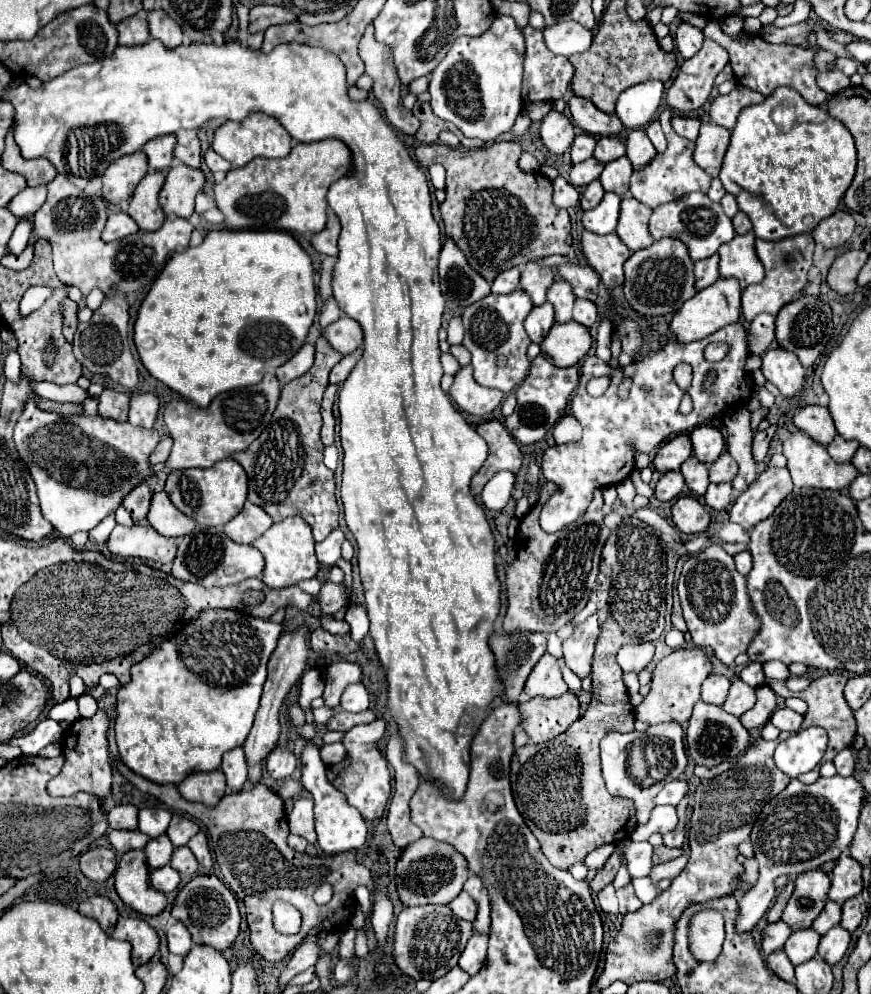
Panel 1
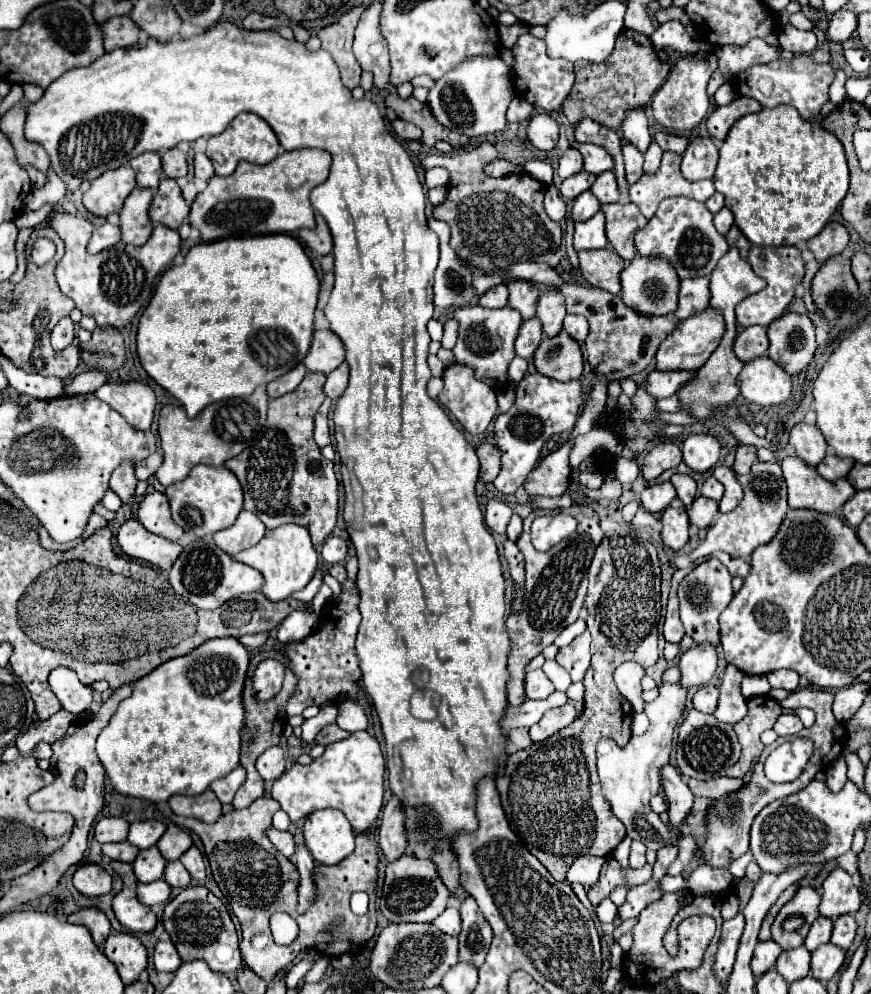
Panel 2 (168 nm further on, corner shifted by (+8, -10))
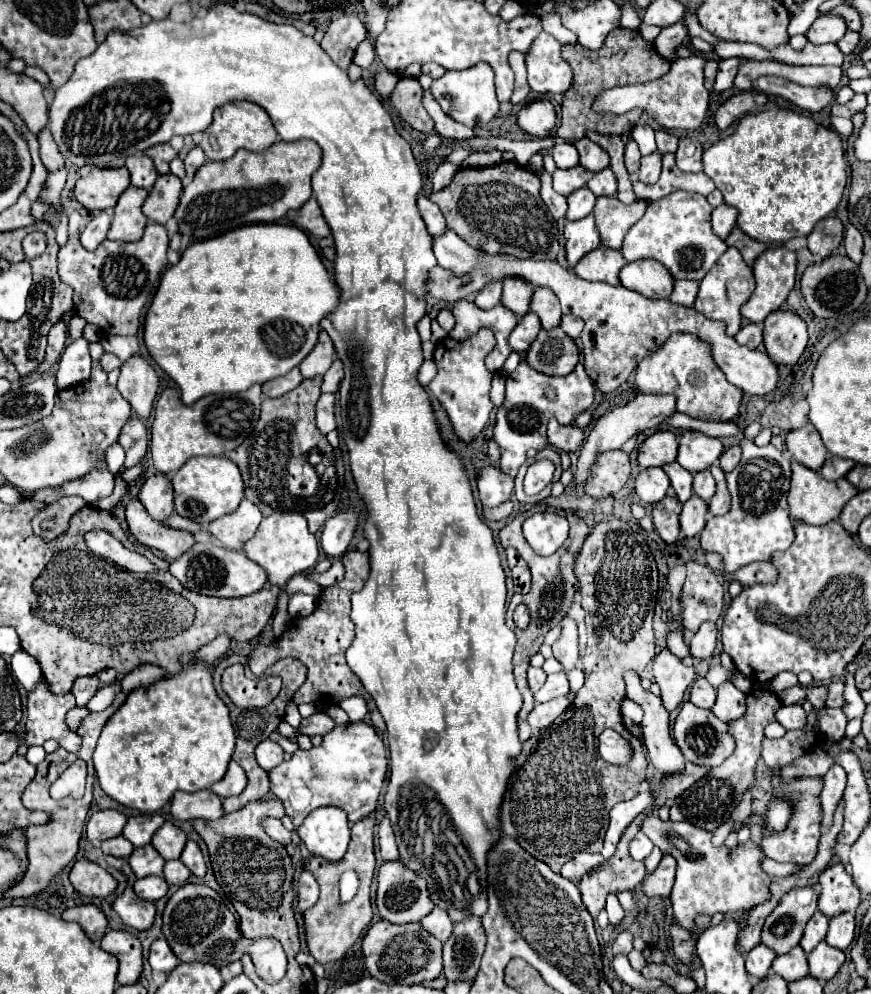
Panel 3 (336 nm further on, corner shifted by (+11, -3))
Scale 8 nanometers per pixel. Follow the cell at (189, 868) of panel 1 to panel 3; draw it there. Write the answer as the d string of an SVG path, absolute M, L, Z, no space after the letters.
M166 861L166 865L164 865L164 879L170 885L174 885L174 883L182 885L182 883L188 881L188 877L190 877L190 871L186 869L186 865L182 861Z

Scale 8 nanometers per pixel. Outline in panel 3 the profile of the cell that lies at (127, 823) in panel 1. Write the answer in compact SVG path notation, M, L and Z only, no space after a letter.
M96 811L88 819L88 825L86 825L88 841L100 843L104 839L118 837L122 833L126 821L128 821L126 815L122 815L120 811Z

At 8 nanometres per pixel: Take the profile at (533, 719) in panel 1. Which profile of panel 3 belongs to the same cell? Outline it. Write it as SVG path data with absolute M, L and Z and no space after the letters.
M556 697L548 703L540 703L534 707L534 711L528 715L528 723L534 729L544 729L548 725L552 725L552 721L562 715L566 709L570 707L570 699L568 697Z

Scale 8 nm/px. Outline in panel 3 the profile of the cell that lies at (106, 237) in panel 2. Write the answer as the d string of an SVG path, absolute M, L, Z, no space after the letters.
M102 211L102 213L96 213L92 217L92 221L84 227L82 235L80 235L80 241L82 245L88 249L88 251L94 251L108 235L108 229L110 229L110 213L108 211Z

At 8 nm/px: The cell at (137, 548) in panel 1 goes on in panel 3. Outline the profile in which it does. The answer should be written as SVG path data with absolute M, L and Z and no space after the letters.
M132 499L128 503L126 521L128 521L128 531L132 533L132 537L144 547L162 551L166 561L174 561L178 555L182 555L194 545L194 537L190 533L170 529L150 519L138 499Z

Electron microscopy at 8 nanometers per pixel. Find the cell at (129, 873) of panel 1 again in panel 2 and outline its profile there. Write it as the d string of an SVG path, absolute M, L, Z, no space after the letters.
M111 860L109 864L123 878L123 890L113 898L113 912L117 920L131 932L151 932L157 924L157 916L135 896L137 878L133 874L133 866L119 860Z

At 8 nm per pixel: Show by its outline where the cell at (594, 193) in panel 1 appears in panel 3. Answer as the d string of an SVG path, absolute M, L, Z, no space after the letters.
M588 187L576 189L574 193L568 195L566 219L568 221L576 221L576 219L582 219L582 217L590 215L592 209L594 209L594 201L596 201L596 195Z

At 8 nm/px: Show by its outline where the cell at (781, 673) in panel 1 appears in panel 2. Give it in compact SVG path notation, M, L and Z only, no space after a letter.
M779 670L779 672L773 672L771 676L767 676L769 684L775 686L775 688L785 688L789 692L797 690L799 688L799 674L797 672L791 672L791 670Z

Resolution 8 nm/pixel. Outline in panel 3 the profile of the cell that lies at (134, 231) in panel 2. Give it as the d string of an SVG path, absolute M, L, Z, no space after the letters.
M128 187L116 207L114 207L114 219L108 233L108 239L116 241L136 241L144 233L146 227L146 215L142 213L142 203L148 197L148 191Z

